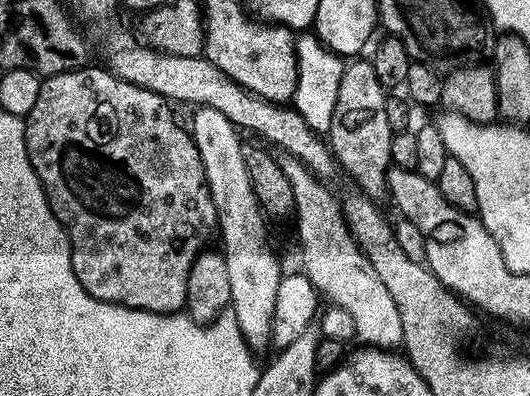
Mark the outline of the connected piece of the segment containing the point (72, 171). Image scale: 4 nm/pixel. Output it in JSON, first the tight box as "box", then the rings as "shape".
{"box":[24,66,218,314],"shape":[[[93,66],[77,68],[71,72],[47,76],[41,81],[36,104],[24,117],[28,158],[32,162],[32,170],[36,170],[38,180],[42,183],[52,214],[58,219],[59,226],[63,228],[70,240],[72,270],[82,289],[92,298],[109,304],[122,304],[126,308],[139,308],[145,312],[178,314],[186,307],[188,274],[192,270],[192,264],[207,247],[206,239],[212,234],[215,235],[218,227],[218,215],[206,181],[206,171],[202,165],[198,147],[194,144],[194,137],[183,125],[182,128],[178,125],[178,120],[170,109],[173,107],[165,96],[142,88],[139,84],[130,84],[105,67],[102,68],[93,68]]]}

